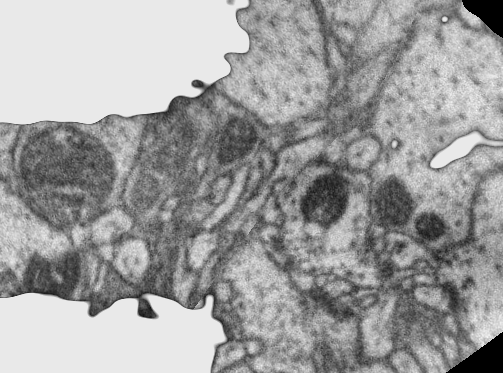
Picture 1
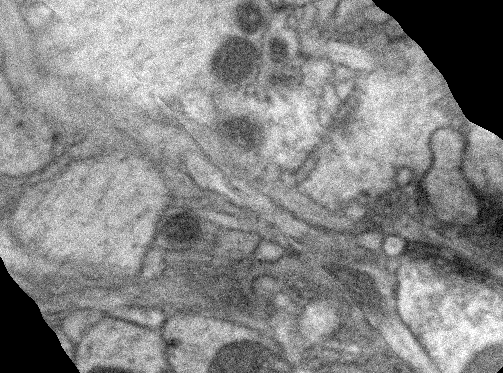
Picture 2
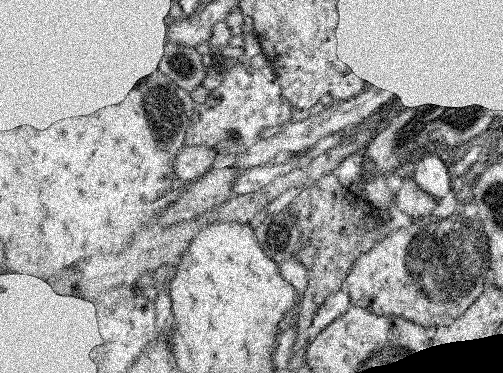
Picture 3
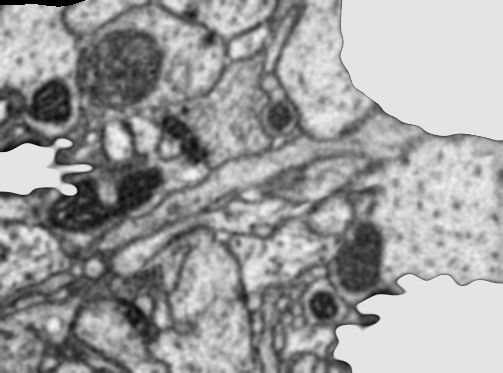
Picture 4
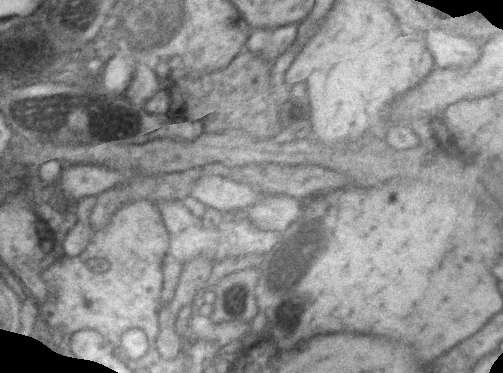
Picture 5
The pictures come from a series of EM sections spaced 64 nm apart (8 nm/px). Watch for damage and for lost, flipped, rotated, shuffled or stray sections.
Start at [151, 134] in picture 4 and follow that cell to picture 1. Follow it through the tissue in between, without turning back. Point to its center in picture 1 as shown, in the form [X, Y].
[113, 224]

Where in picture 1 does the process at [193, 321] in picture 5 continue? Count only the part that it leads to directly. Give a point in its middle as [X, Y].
[377, 325]

